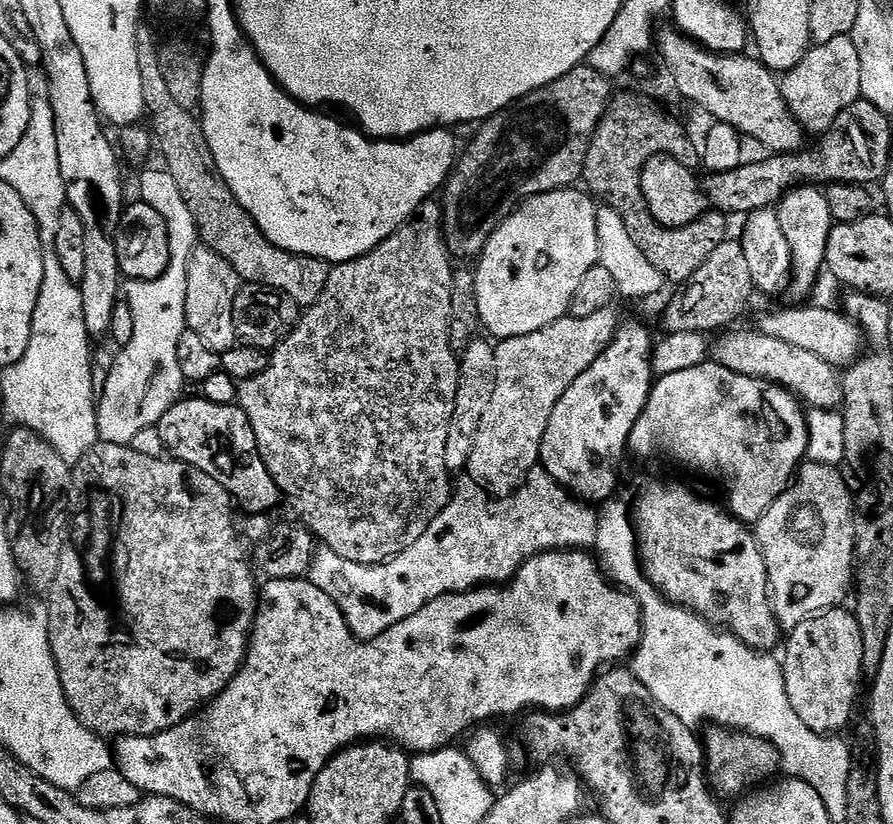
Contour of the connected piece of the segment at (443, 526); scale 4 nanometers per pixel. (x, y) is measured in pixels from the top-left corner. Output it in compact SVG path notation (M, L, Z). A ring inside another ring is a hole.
M465 469L455 471L455 498L416 545L399 557L386 561L344 560L339 564L349 592L346 600L339 601L339 606L349 633L357 641L372 642L380 635L387 635L419 611L424 603L440 598L444 591L466 590L467 587L486 583L504 584L536 555L555 549L586 550L599 543L597 525L583 524L572 518L552 524L552 528L548 528L548 532L540 532L540 536L528 536L516 505L532 504L531 521L536 522L536 488L540 488L540 484L526 481L510 494L498 494L492 480L484 476L484 482L486 484L476 482Z

